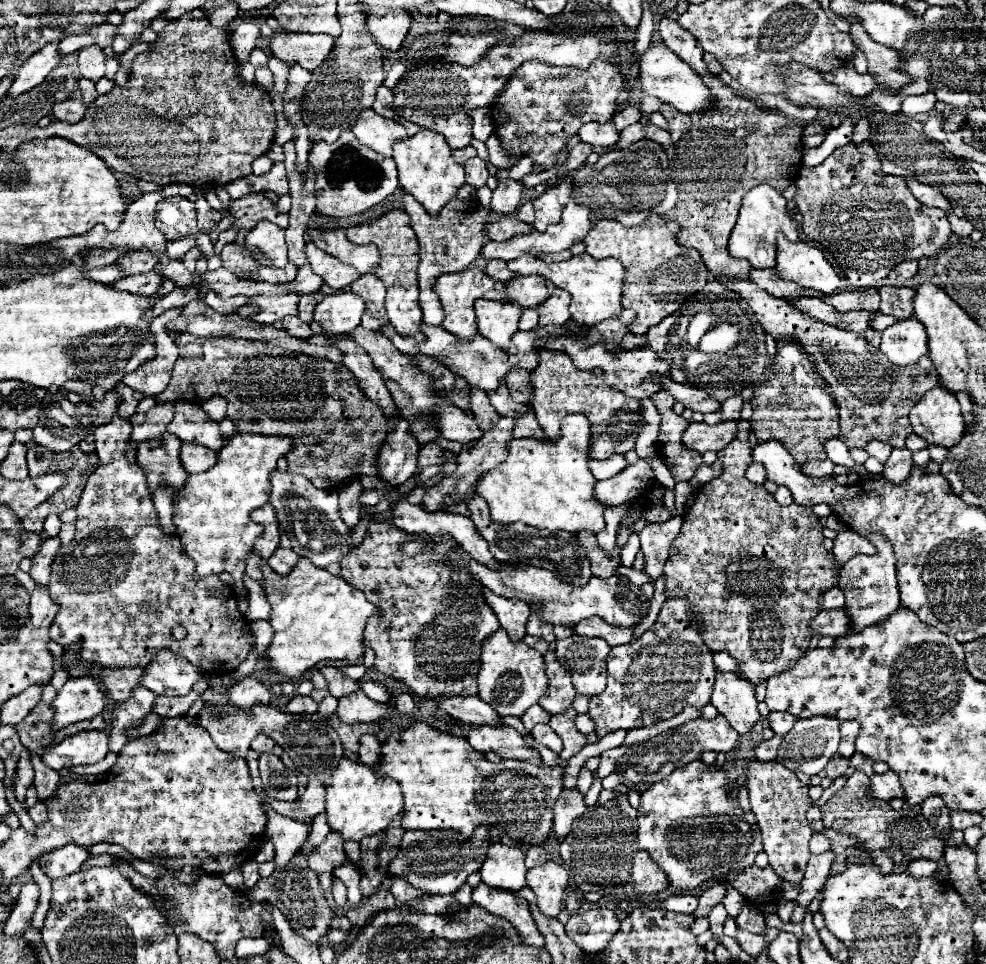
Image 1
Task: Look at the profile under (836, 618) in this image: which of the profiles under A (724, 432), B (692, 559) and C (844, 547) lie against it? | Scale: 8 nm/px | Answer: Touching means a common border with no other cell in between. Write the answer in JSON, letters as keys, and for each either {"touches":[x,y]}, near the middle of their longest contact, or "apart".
{"A":"apart","B":{"touches":[808,623]},"C":"apart"}

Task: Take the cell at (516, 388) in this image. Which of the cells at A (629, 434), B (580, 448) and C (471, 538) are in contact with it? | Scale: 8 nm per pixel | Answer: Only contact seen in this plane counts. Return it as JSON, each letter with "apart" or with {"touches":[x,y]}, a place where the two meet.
{"A":{"touches":[532,386]},"B":"apart","C":"apart"}

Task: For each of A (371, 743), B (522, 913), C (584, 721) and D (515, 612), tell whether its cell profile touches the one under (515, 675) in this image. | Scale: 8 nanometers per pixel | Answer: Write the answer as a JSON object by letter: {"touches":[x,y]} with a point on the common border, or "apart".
{"A":"apart","B":"apart","C":"apart","D":{"touches":[509,636]}}

